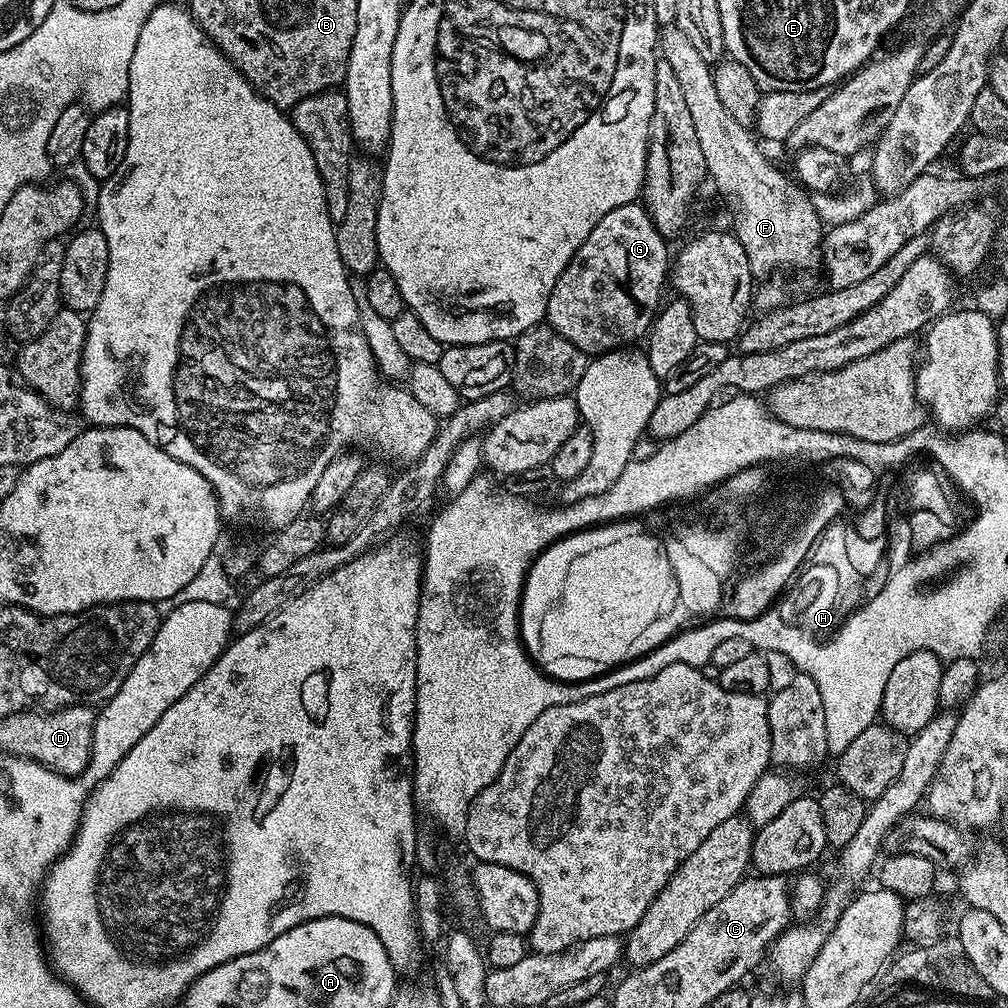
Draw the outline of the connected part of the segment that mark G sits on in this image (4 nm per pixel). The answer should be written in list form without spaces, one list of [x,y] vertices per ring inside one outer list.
[[[643,203],[610,210],[554,282],[547,323],[592,358],[643,341],[662,307],[660,291],[670,276],[670,252],[668,256],[664,244],[665,236],[656,229]]]

